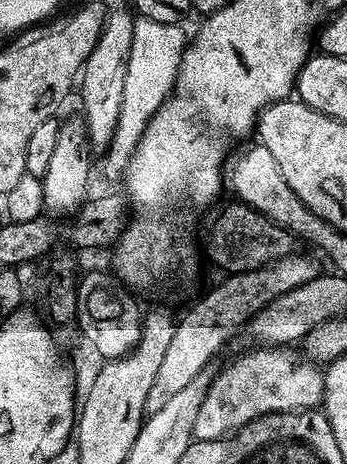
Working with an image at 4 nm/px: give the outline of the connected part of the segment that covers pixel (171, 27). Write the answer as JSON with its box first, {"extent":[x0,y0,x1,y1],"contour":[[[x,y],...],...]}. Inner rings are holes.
{"extent":[104,18,187,177],"contour":[[[144,18],[134,19],[131,50],[128,58],[125,59],[127,74],[123,78],[123,102],[119,110],[117,125],[113,130],[113,139],[109,141],[109,147],[104,153],[104,156],[106,155],[105,172],[109,176],[120,177],[122,175],[129,153],[133,151],[142,128],[152,118],[153,112],[159,110],[159,106],[177,83],[177,71],[187,43],[187,32],[185,36],[181,27],[180,23],[168,24]]]}

